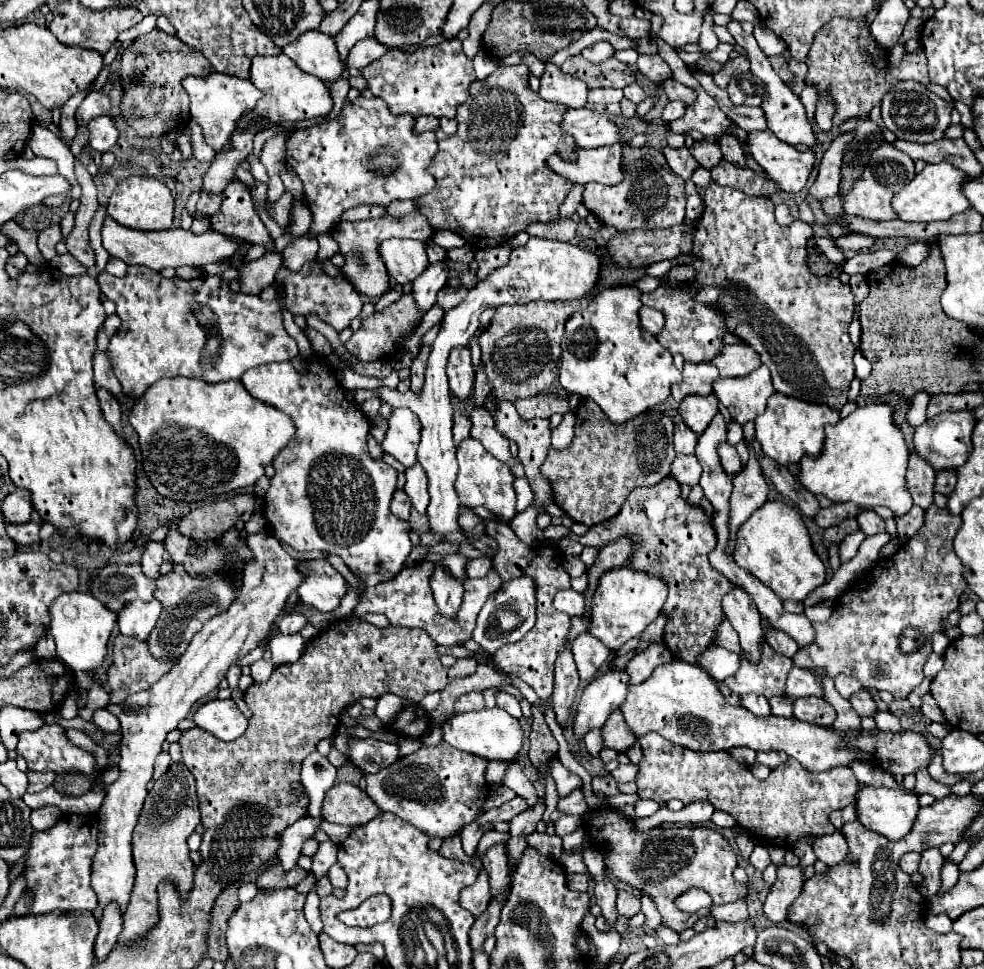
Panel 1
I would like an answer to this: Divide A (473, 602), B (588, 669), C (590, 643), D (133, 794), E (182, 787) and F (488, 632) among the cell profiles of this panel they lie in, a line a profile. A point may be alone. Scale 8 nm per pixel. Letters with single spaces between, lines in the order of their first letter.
A
B C
D
E
F

